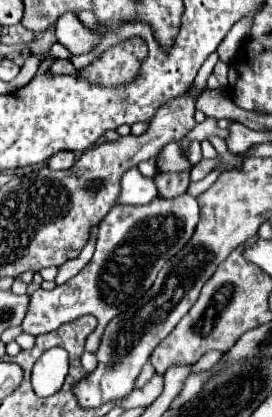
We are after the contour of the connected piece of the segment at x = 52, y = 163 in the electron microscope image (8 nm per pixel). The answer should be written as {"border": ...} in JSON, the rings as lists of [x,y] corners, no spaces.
{"border":[[[58,152],[48,160],[48,168],[52,168],[52,170],[68,170],[70,166],[74,166],[72,152]]]}

